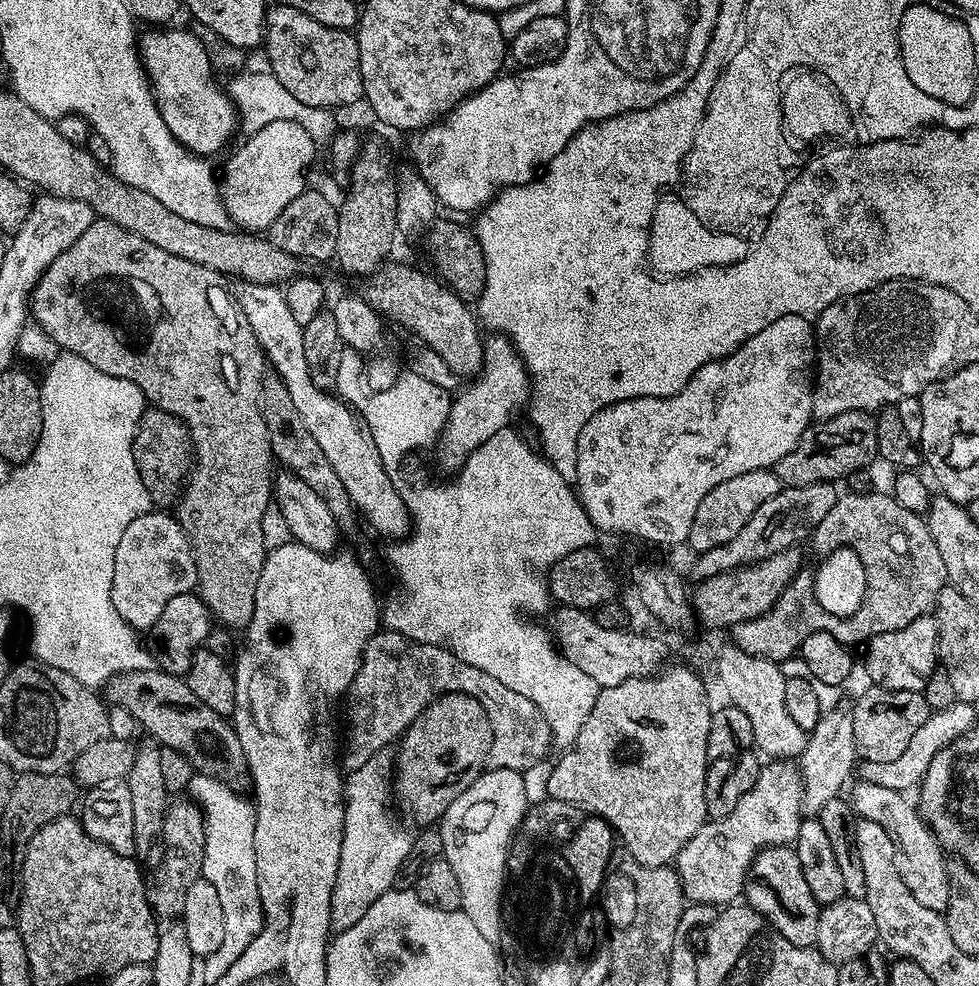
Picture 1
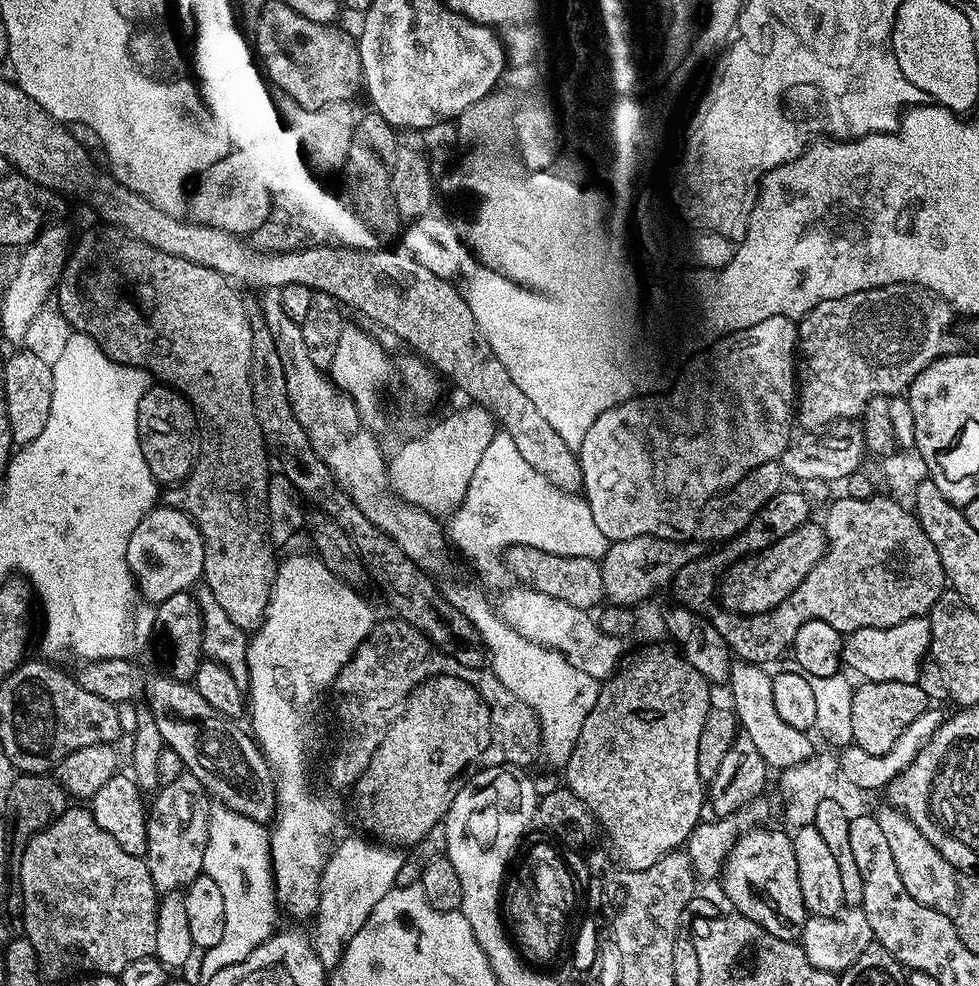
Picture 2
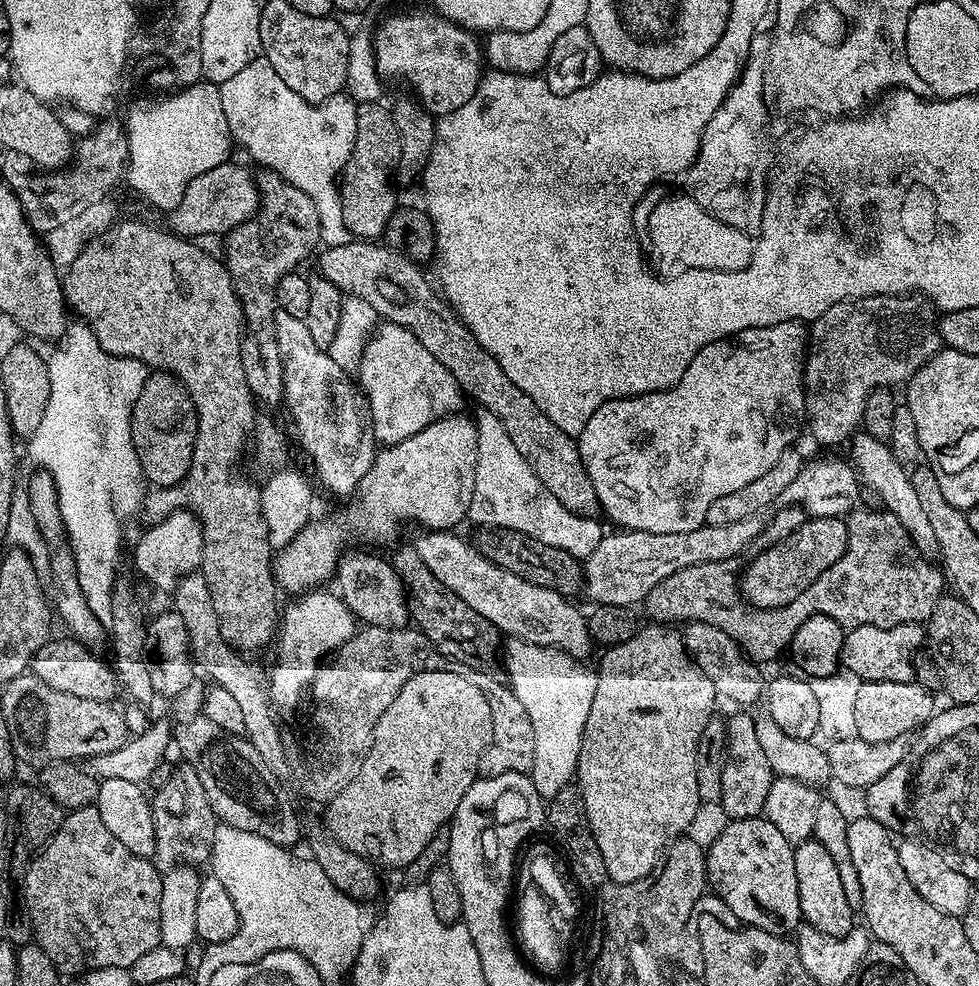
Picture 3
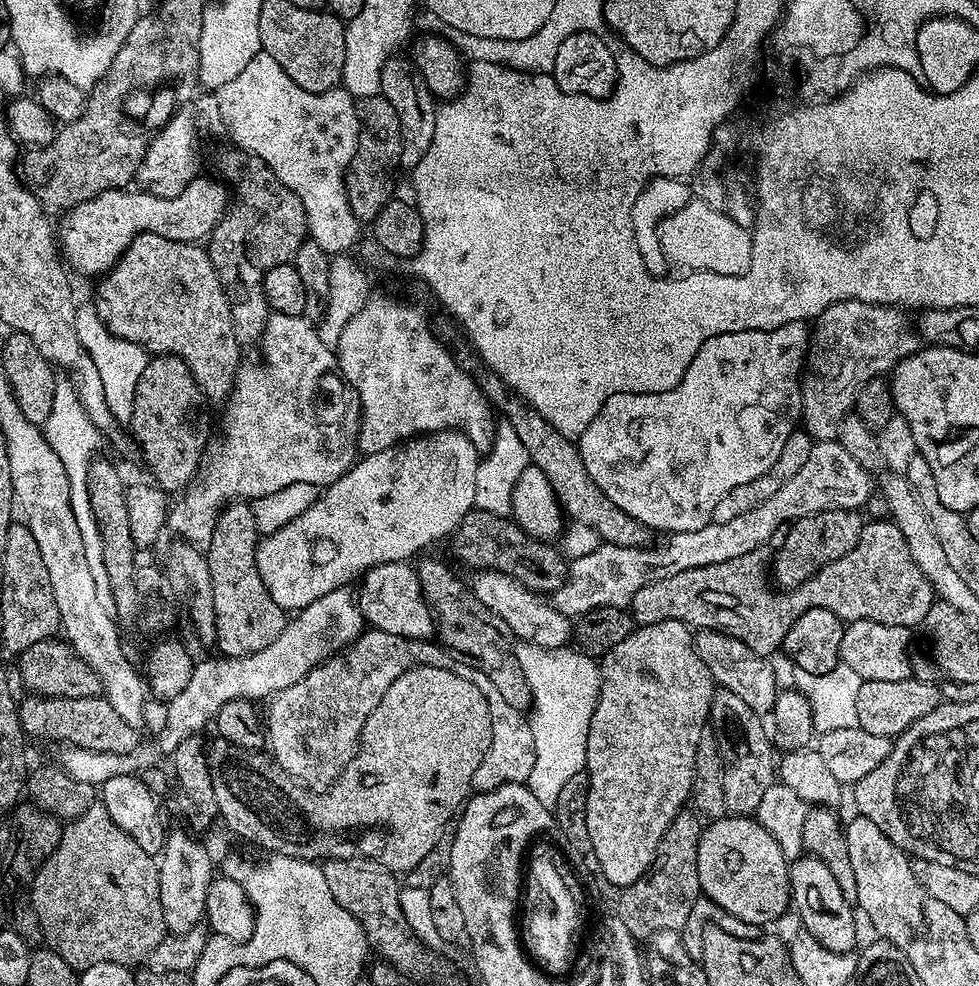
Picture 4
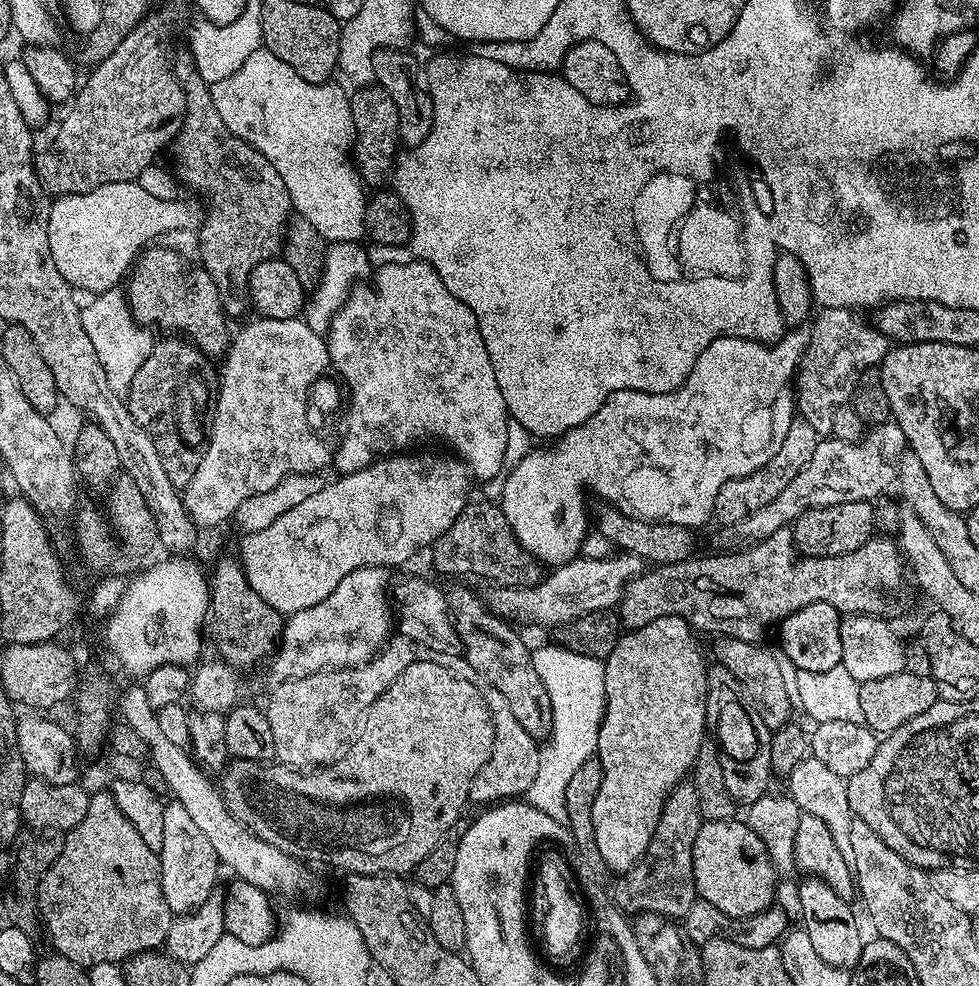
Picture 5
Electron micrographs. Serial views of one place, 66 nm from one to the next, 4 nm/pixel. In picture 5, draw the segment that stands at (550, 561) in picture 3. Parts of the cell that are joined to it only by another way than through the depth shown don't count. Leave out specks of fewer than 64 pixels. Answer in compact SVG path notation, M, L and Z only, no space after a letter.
M473 499L468 503L454 526L431 545L431 552L433 566L448 576L456 576L452 578L485 576L489 585L501 588L529 588L542 579L541 561L520 545L516 532L510 530L510 522L506 522L506 514L493 501L491 504L488 500Z

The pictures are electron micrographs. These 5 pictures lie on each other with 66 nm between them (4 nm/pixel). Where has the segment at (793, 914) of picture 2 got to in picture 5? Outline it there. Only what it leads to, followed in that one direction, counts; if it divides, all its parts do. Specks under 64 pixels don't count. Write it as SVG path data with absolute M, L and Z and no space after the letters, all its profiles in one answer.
M743 819L704 820L698 830L698 838L694 838L692 865L697 897L710 902L710 906L714 906L721 917L737 920L773 907L775 900L772 899L776 896L776 880L778 881L777 870L762 838L758 838L758 834L754 834L752 827Z

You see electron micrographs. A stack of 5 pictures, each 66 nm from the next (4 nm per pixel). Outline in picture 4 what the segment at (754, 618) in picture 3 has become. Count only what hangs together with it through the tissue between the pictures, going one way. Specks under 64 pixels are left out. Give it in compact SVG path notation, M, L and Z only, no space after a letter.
M891 519L875 520L865 523L862 534L850 550L850 554L828 563L797 588L777 590L770 583L770 552L767 547L750 550L750 554L742 554L742 558L730 558L730 562L717 562L715 566L694 566L694 570L682 570L682 574L669 574L657 580L651 580L638 594L634 594L630 611L637 625L681 620L693 630L709 632L725 632L750 646L754 654L768 658L771 652L780 652L784 646L786 634L790 634L790 626L806 614L811 608L826 609L846 624L854 621L881 622L886 626L902 626L915 629L923 625L926 614L930 614L930 606L934 603L932 583L918 570L918 562L910 554L910 546L906 546L906 538L902 538L902 530L893 524Z

